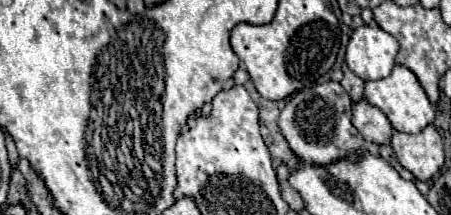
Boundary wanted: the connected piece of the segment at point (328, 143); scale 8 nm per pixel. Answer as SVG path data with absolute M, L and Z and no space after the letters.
M322 82L312 88L304 88L296 92L280 112L280 128L284 138L288 140L294 154L304 158L304 162L314 164L330 164L346 154L362 154L364 138L352 126L352 102L346 90L338 82Z

